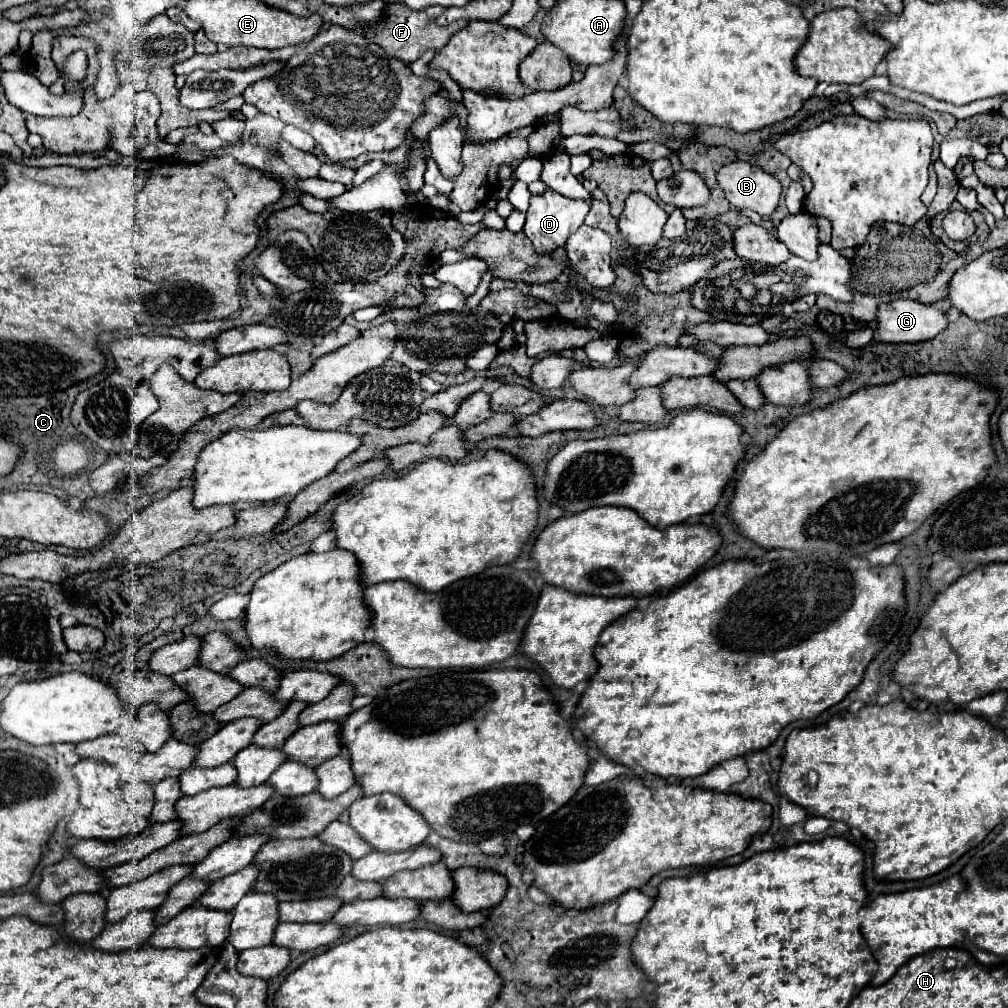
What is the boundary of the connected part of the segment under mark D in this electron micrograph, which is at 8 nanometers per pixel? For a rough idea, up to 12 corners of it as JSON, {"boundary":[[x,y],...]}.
{"boundary":[[552,189],[530,199],[524,235],[550,253],[578,231],[586,201]]}

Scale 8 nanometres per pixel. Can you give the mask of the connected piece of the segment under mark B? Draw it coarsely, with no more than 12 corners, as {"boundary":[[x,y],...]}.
{"boundary":[[748,161],[718,171],[732,207],[770,217],[780,181]]}

